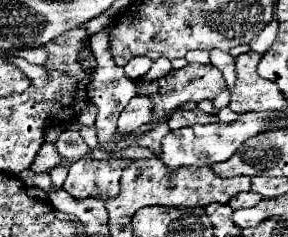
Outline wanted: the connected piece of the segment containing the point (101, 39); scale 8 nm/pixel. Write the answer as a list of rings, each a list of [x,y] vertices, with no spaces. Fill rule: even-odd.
[[[108,26],[106,30],[90,36],[90,48],[98,60],[98,68],[92,72],[90,76],[90,84],[86,88],[88,92],[88,98],[92,104],[98,106],[98,118],[96,118],[96,130],[98,130],[98,142],[100,142],[100,148],[106,148],[110,146],[114,134],[116,134],[116,122],[118,122],[118,116],[120,112],[126,108],[126,104],[130,102],[132,96],[136,96],[136,84],[126,78],[124,70],[118,68],[110,56],[110,38],[108,38],[108,32],[110,28],[114,26]]]

